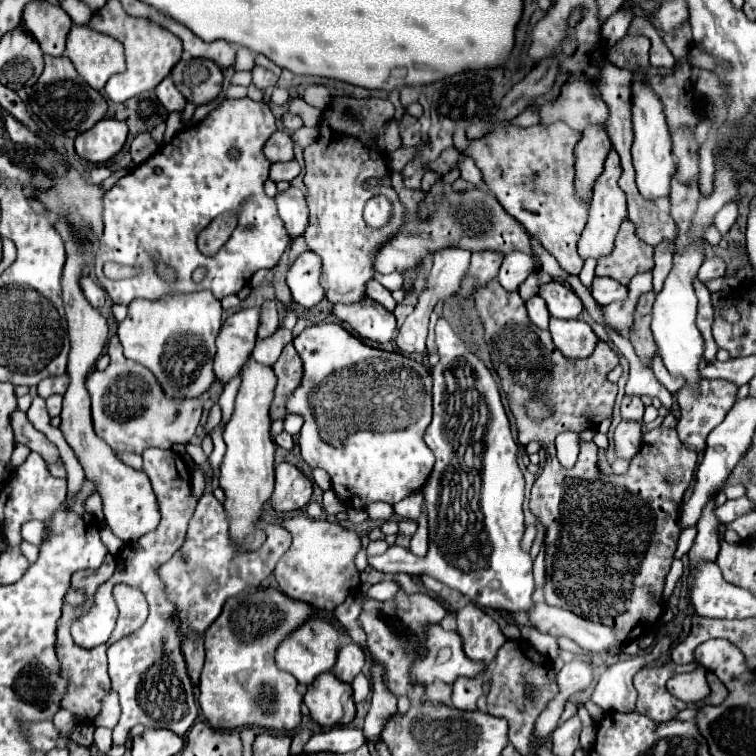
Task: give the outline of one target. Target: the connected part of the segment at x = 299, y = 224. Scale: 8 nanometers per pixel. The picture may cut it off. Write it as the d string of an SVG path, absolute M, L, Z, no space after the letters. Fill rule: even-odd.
M290 187L276 195L278 215L284 221L286 233L290 239L296 239L308 227L308 209L306 209L306 195L304 191Z

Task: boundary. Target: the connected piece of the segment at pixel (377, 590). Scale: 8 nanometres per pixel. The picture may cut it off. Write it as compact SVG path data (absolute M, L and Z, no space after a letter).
M382 581L382 583L376 583L368 589L368 599L374 599L374 601L388 601L394 597L398 585L394 581Z

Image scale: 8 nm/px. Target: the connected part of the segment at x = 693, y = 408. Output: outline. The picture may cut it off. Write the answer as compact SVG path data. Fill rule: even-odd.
M698 379L698 387L692 389L690 385L682 387L676 397L678 397L678 405L680 405L680 419L678 419L678 425L676 425L676 431L678 431L678 437L680 441L696 451L696 453L702 453L706 449L706 437L708 433L724 421L726 413L730 411L732 403L736 401L736 395L738 395L738 385L734 385L732 381L722 381L722 379Z

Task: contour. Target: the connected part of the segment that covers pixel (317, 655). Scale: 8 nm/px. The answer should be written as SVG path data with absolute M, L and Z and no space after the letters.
M312 617L308 619L300 629L296 629L286 641L280 643L280 647L276 649L276 665L282 671L292 673L302 685L310 685L318 675L328 673L334 663L336 663L336 655L340 649L340 633L336 631L336 627L320 617Z

